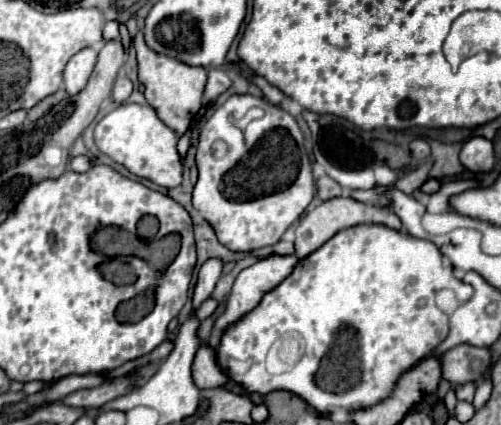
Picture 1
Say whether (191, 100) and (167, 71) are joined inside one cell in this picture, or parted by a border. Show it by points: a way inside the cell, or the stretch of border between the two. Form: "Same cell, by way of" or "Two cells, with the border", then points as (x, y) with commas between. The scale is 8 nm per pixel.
Same cell, by way of (178, 83)

